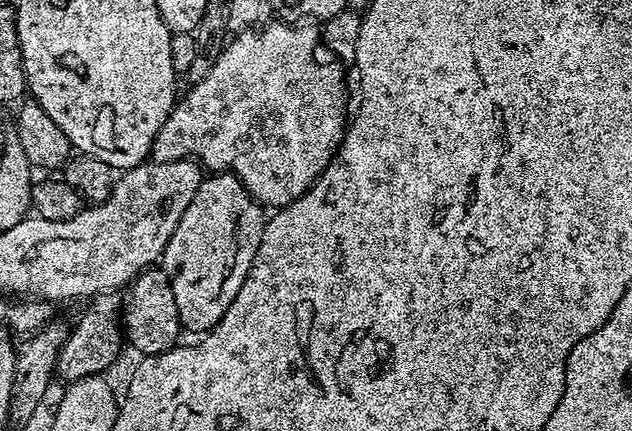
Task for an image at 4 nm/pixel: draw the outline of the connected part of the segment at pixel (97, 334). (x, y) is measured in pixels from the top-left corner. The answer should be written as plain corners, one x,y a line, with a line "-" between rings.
106,291
103,295
93,296
85,304
82,316
78,319
78,324
74,328
70,327
66,340
63,341
62,348
59,351
57,364
57,376
62,377
66,383
83,379
86,376
99,375
118,359
118,354
124,348
124,299
121,294

